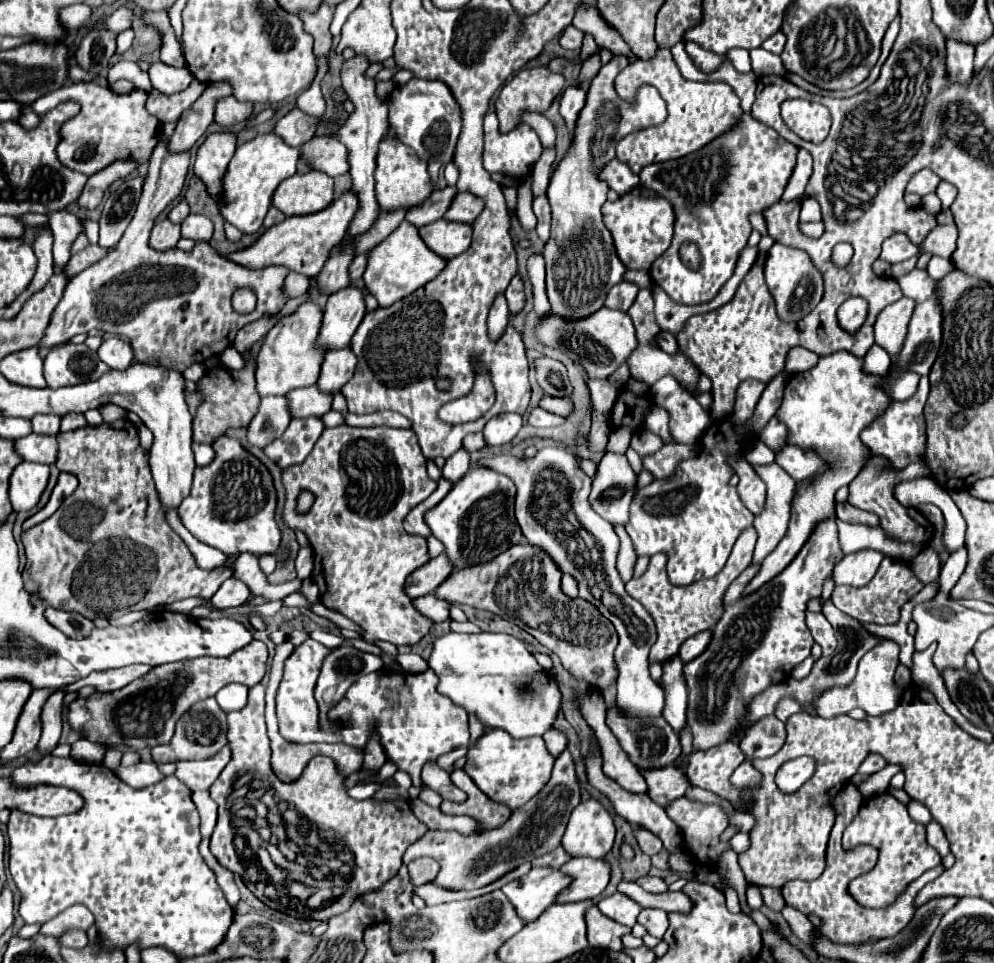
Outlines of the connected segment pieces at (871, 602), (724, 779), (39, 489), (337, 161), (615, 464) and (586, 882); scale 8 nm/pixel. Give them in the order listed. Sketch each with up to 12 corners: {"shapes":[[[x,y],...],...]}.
{"shapes":[[[886,558],[862,588],[836,586],[832,602],[856,620],[894,624],[924,584]],[[736,742],[694,752],[686,776],[692,786],[738,800],[730,784],[744,760]],[[18,464],[10,478],[12,508],[34,508],[50,468]],[[334,136],[302,146],[304,164],[332,178],[350,170],[348,150]],[[606,452],[590,492],[612,524],[628,522],[638,474],[624,454]],[[572,858],[560,870],[574,882],[558,902],[596,898],[610,882],[602,858]]]}

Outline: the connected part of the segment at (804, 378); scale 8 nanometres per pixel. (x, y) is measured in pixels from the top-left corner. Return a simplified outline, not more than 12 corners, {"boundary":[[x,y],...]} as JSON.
{"boundary":[[850,352],[792,374],[788,444],[830,464],[798,484],[788,532],[742,596],[778,576],[868,458],[860,432],[890,402]]}

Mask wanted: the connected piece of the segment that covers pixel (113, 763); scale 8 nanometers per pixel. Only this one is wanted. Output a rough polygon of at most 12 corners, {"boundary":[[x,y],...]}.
{"boundary":[[109,748],[103,764],[115,771],[120,765],[123,753]]}

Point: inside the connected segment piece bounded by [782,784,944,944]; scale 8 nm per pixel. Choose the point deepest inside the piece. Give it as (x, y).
(845, 922)

